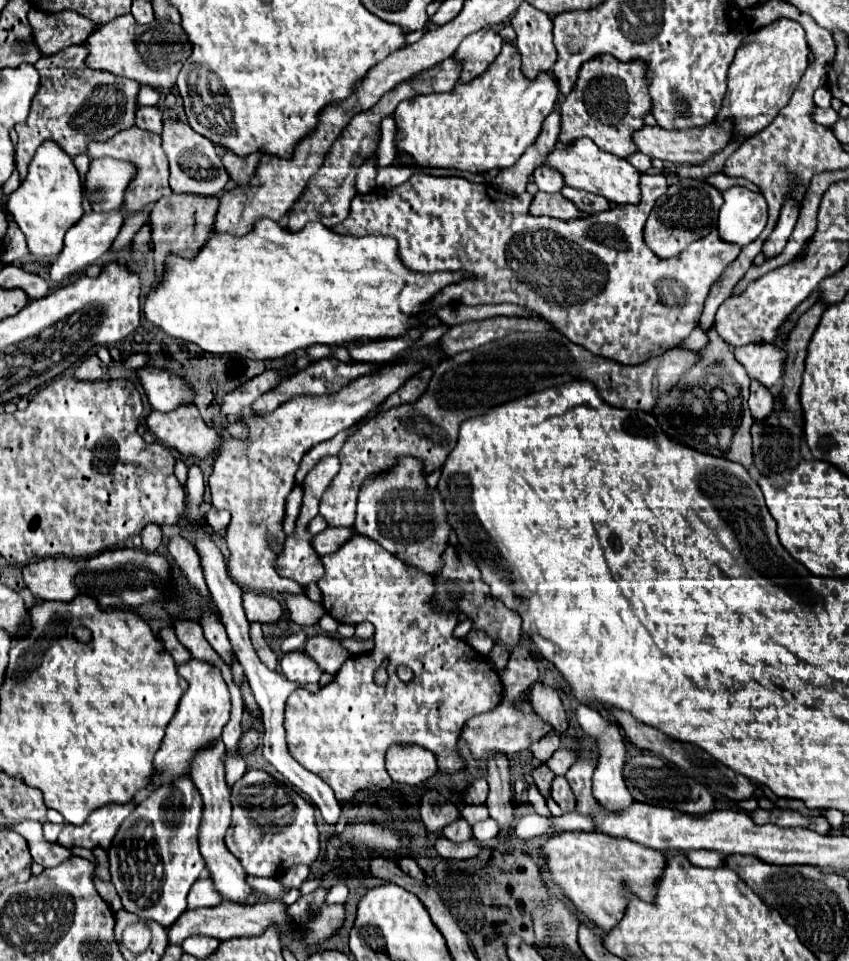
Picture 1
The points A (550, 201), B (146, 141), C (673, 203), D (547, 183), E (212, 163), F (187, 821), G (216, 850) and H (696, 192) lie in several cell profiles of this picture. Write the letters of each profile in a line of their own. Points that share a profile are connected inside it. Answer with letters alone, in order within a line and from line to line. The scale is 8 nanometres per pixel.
A
B
C H
D
E
F
G

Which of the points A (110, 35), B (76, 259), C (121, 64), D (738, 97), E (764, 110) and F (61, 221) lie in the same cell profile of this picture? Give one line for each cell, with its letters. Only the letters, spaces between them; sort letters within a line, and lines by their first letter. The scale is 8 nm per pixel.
A C
B
D E
F

